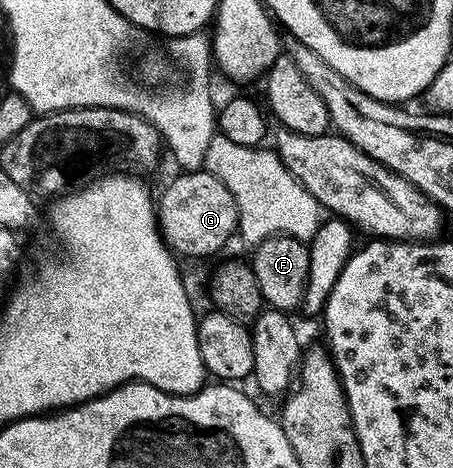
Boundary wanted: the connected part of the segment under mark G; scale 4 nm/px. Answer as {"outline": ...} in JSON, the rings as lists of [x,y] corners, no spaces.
{"outline":[[[205,171],[184,173],[174,178],[158,197],[156,219],[164,244],[173,254],[181,258],[212,257],[232,236],[237,236],[239,207],[235,195],[214,174]]]}

